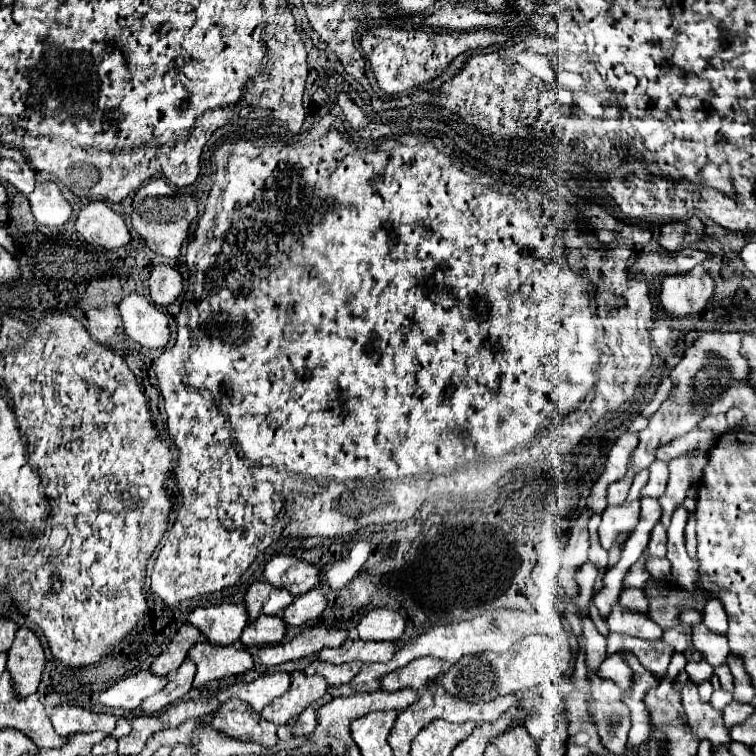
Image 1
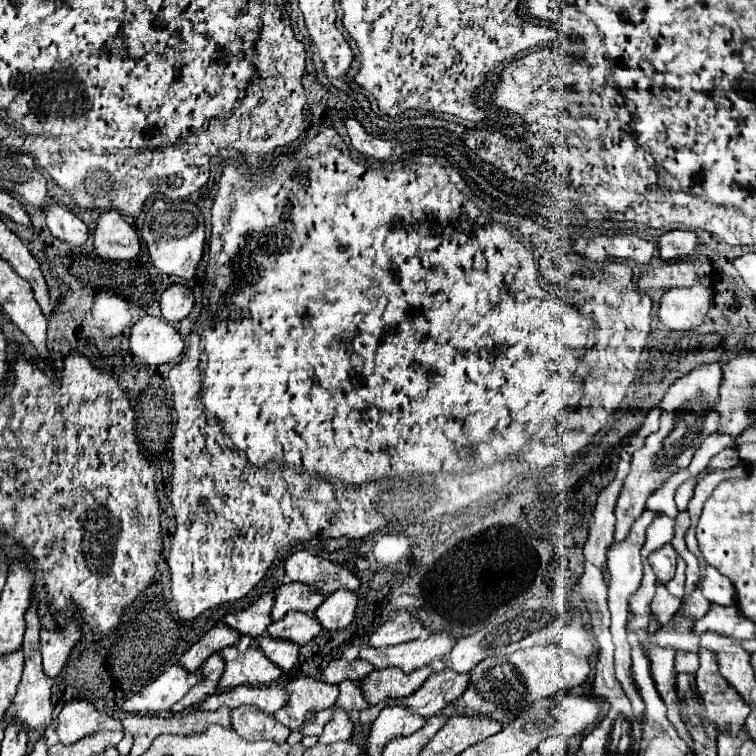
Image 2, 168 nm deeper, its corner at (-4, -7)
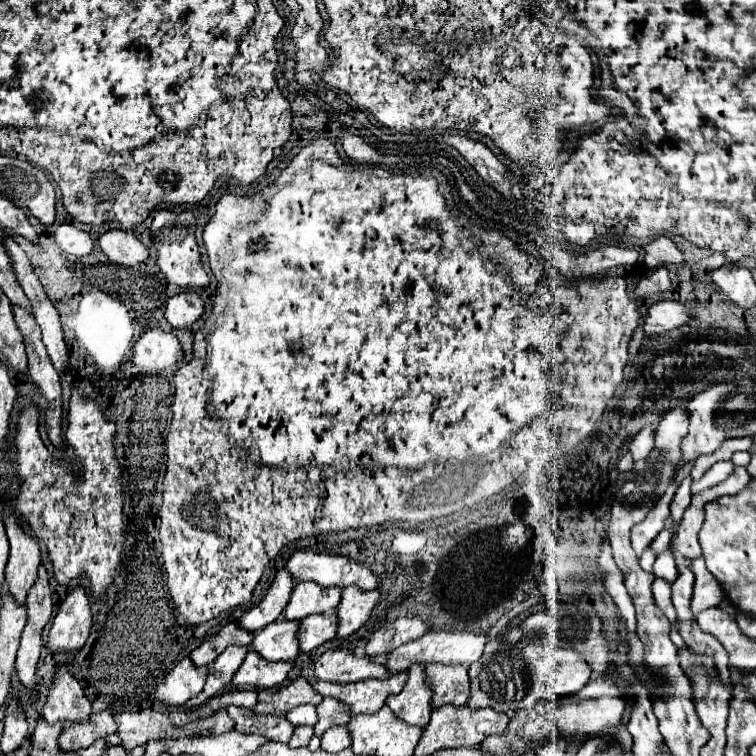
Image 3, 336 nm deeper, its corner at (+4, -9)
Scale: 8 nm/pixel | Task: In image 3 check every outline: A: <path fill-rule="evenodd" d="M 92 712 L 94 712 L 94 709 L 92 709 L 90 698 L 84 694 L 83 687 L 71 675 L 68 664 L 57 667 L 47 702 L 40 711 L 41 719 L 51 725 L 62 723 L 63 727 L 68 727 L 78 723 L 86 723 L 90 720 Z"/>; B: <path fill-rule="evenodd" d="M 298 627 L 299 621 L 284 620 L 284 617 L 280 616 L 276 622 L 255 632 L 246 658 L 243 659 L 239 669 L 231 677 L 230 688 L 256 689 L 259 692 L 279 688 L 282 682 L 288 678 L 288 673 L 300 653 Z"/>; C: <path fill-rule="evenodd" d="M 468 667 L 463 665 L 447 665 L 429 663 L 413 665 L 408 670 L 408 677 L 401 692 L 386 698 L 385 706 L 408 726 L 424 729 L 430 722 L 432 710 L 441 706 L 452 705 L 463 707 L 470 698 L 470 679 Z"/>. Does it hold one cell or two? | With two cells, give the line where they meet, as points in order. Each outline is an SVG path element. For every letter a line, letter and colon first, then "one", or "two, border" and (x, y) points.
A: one
B: two, border (249, 648), (252, 648), (267, 660), (290, 661), (292, 663)
C: two, border (424, 665), (424, 679), (431, 691), (430, 707), (432, 709)

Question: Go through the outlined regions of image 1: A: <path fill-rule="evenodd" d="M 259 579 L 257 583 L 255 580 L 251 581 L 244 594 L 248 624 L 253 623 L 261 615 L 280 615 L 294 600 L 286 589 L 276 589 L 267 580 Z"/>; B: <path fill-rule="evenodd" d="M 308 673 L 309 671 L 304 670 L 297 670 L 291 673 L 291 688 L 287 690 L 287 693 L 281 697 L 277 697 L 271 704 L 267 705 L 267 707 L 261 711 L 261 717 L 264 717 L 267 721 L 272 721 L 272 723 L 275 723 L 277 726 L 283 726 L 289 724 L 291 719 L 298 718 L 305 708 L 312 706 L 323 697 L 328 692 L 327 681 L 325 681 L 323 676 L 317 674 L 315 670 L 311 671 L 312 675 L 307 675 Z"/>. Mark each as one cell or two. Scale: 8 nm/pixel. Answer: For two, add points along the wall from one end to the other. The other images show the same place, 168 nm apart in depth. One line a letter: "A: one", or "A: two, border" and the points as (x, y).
A: one
B: one

